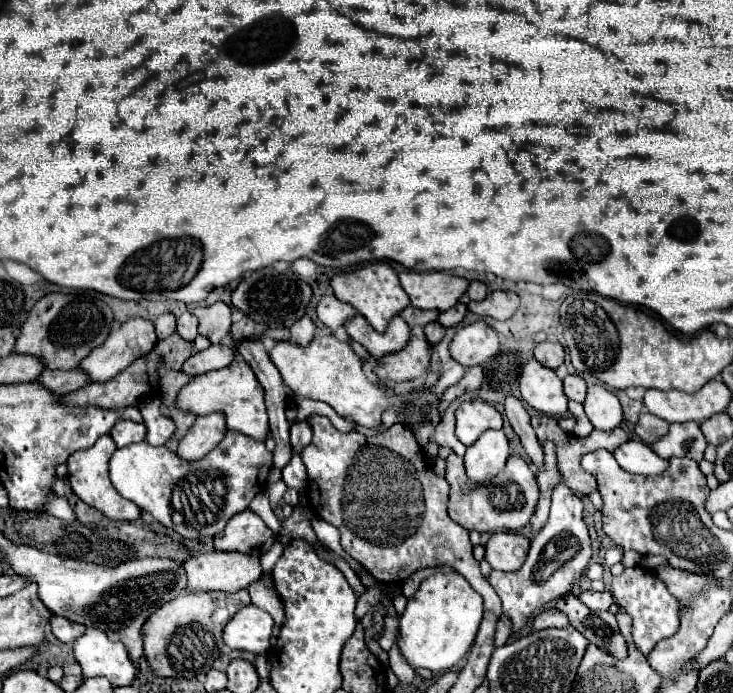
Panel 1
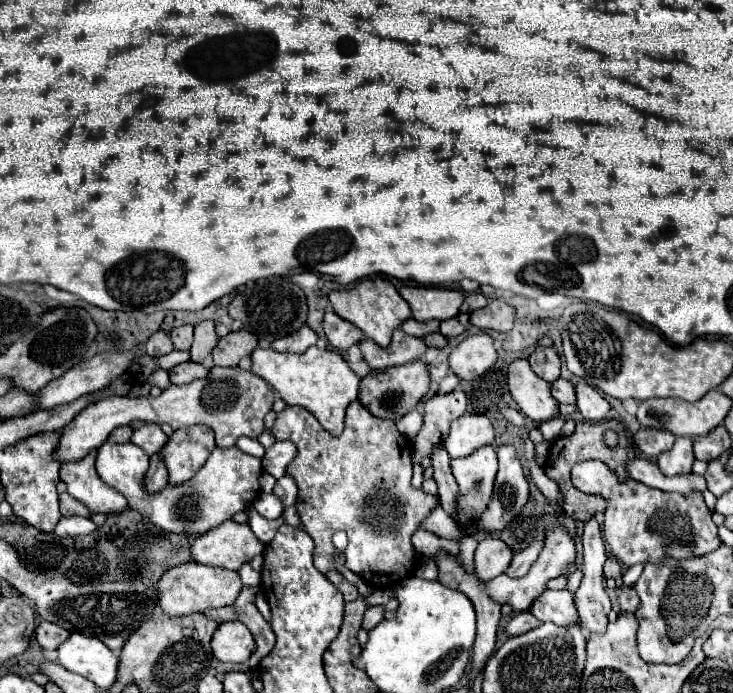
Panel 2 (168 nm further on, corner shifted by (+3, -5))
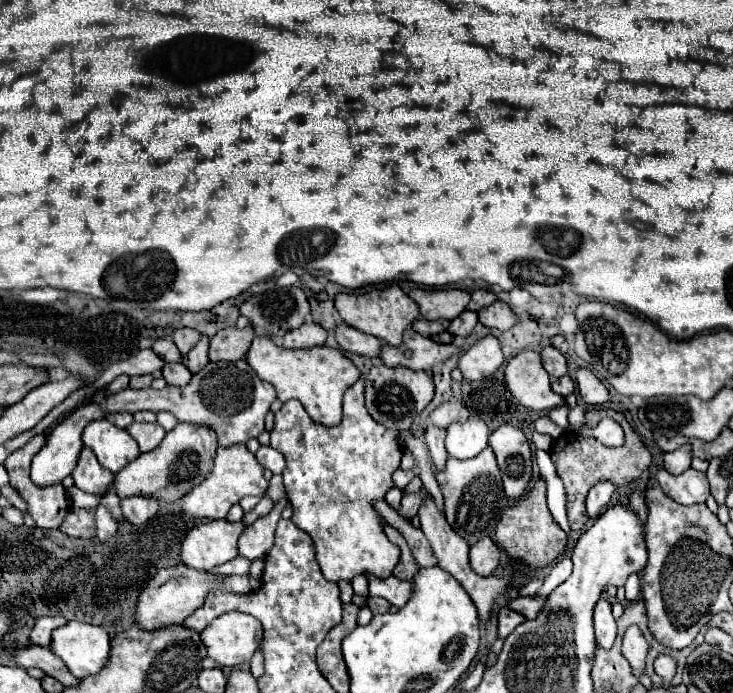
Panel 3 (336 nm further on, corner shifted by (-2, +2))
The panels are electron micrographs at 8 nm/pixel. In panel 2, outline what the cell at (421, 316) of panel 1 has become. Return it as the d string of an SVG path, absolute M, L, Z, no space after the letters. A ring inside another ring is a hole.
M410 317L402 323L400 329L404 329L408 335L414 335L414 337L426 337L430 333L436 333L438 327L440 327L440 321L424 321L422 323L422 321L416 321Z

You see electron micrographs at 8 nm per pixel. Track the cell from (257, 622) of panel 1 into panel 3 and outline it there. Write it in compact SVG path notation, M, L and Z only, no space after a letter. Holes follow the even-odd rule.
M227 612L201 632L201 640L219 666L237 666L251 660L263 640L263 628L249 614Z

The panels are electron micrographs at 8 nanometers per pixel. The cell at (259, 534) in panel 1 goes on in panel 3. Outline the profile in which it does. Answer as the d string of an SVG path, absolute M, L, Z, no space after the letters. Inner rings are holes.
M211 520L195 526L183 540L183 564L201 570L213 570L215 566L233 560L239 554L237 540L243 528L243 522L229 520Z

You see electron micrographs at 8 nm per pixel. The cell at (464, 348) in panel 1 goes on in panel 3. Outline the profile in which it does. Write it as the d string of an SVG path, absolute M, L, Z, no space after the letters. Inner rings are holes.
M485 336L461 354L457 368L463 372L465 380L481 380L491 376L503 364L503 360L499 340L495 336Z

